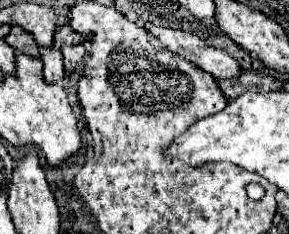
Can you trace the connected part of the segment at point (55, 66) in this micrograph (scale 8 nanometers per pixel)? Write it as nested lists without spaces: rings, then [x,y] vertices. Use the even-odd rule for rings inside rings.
[[[52,47],[40,49],[40,59],[44,63],[44,81],[46,83],[58,83],[64,77],[64,65],[62,65],[62,53]]]

